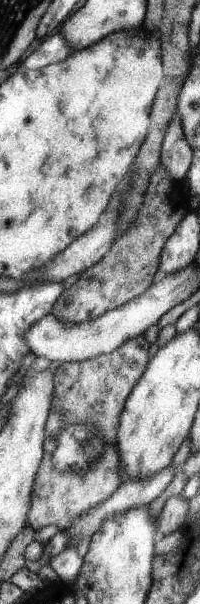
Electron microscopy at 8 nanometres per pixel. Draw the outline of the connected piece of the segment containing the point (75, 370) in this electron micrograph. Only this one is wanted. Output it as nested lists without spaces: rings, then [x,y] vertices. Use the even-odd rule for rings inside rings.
[[[140,335],[122,343],[116,351],[100,358],[86,361],[60,363],[58,375],[58,395],[54,395],[54,407],[50,407],[50,423],[46,423],[46,463],[38,471],[38,487],[34,487],[33,505],[29,523],[38,531],[47,525],[56,525],[60,530],[72,525],[72,521],[90,509],[104,503],[122,481],[120,455],[116,451],[116,435],[120,426],[120,415],[125,401],[132,393],[141,375],[148,369],[150,343]]]

